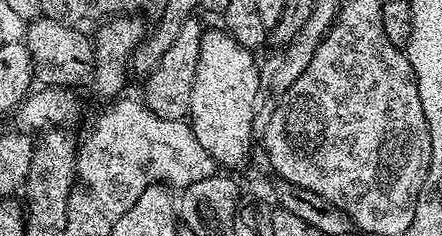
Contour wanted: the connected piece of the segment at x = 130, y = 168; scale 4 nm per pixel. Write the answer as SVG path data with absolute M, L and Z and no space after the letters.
M115 99L111 108L104 109L95 118L90 133L84 138L81 137L78 145L77 179L86 183L82 183L85 191L97 200L105 213L114 218L123 216L136 202L136 198L144 194L144 190L161 184L181 190L192 182L200 182L219 171L218 161L212 158L212 154L208 154L208 150L204 150L204 146L200 146L199 139L186 120L160 118L152 114L152 110L148 110L145 103L137 99L122 99Z

